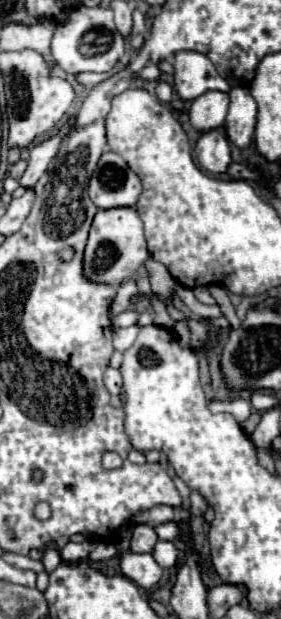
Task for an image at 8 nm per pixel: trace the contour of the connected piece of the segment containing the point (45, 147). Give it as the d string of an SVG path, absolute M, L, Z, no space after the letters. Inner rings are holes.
M69 120L69 124L65 124L63 130L57 136L53 136L53 138L49 138L49 140L45 140L45 142L41 142L41 144L31 148L31 152L29 152L29 166L27 166L25 174L19 180L19 184L23 188L35 186L37 180L41 178L41 174L47 172L47 166L53 160L53 156L57 154L57 148L59 148L59 144L61 144L61 140L63 140L63 136L65 136L65 132L69 130L71 124L73 124L73 120Z

